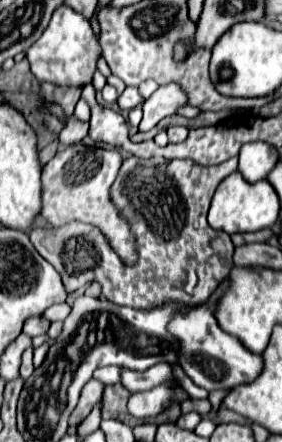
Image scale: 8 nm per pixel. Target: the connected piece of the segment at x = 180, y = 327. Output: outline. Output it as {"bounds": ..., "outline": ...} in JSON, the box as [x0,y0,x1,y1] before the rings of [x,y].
{"bounds":[169,278,263,391],"outline":[[[226,278],[211,295],[209,301],[197,307],[189,307],[187,311],[177,311],[173,313],[173,321],[169,321],[169,333],[173,333],[173,337],[177,337],[179,341],[177,365],[197,387],[203,387],[207,391],[231,389],[231,387],[249,383],[263,369],[261,355],[249,353],[249,349],[245,349],[241,341],[237,341],[237,337],[231,337],[229,333],[225,333],[219,327],[217,319],[211,315],[209,305],[213,305],[221,294],[225,293],[227,287],[229,287],[229,280]]]}

